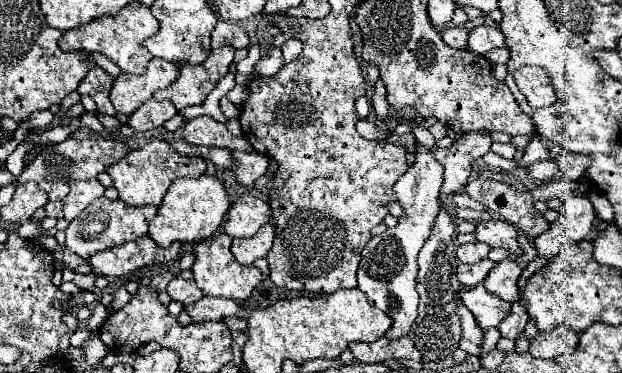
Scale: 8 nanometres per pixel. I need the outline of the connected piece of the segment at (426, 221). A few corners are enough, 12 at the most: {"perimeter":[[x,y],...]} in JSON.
{"perimeter":[[418,144],[393,191],[399,225],[361,251],[357,287],[393,319],[417,317],[417,253],[439,213],[443,167]]}

